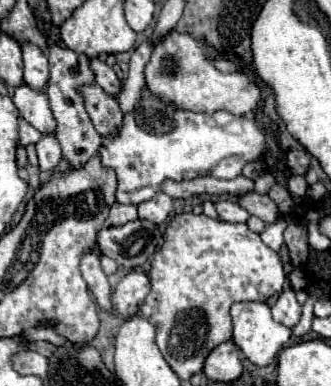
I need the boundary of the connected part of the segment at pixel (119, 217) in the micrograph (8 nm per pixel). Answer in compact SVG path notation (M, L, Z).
M115 203L111 207L111 213L107 217L107 225L125 225L129 221L137 219L137 205L123 205Z

